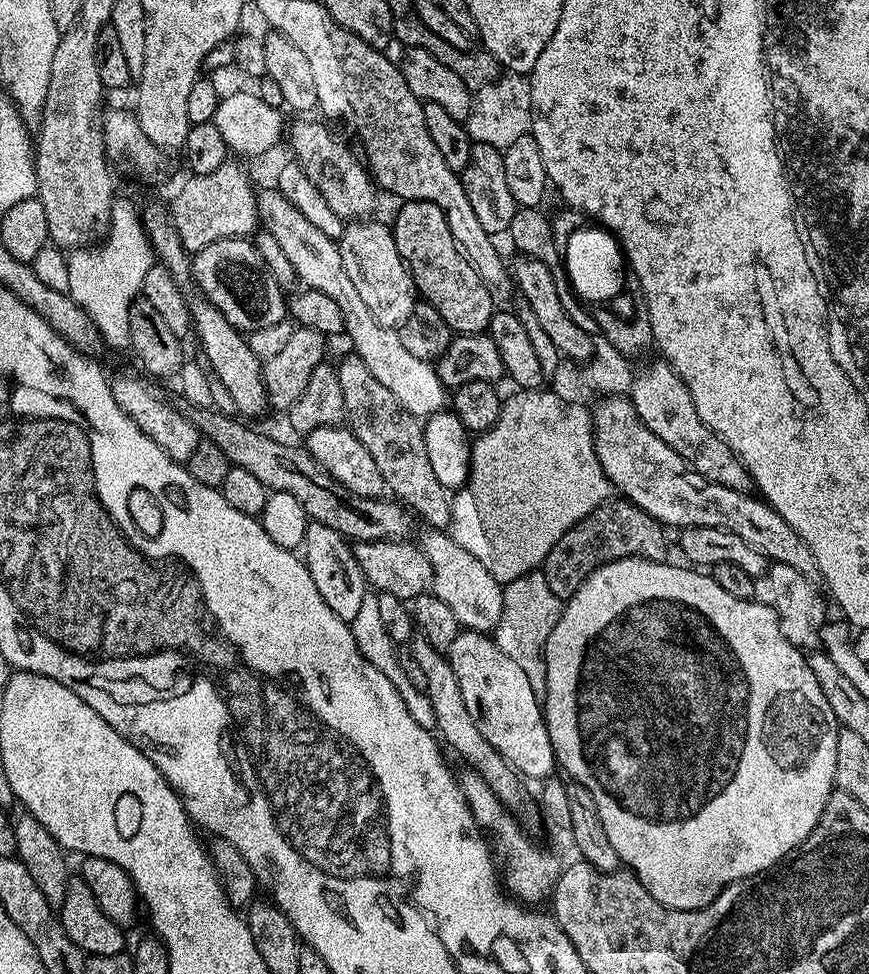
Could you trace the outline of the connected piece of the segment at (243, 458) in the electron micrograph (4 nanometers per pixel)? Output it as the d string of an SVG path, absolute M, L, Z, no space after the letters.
M212 408L191 409L190 419L200 431L201 437L221 447L229 465L250 470L250 474L254 474L254 478L258 478L258 482L262 482L262 486L266 486L269 492L294 494L294 498L302 502L302 510L306 510L309 521L330 526L337 537L349 536L349 541L352 542L402 540L409 535L407 532L412 528L414 516L405 505L392 498L354 494L346 490L342 482L335 480L303 446L296 445L295 448L272 436L263 436L262 433L247 428L243 419L216 411Z

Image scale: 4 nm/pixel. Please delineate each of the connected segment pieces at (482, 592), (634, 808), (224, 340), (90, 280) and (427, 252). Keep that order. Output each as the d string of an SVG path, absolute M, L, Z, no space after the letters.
M425 527L424 533L418 539L418 546L430 558L430 570L432 571L431 591L446 606L450 606L450 611L454 618L458 618L461 629L473 632L491 633L498 626L502 618L502 602L504 601L504 589L502 585L474 558L474 554L469 554L447 531L438 528Z
M627 556L625 560L612 560L608 564L603 564L584 579L580 589L563 605L558 622L544 647L546 694L542 697L542 707L544 720L548 723L550 730L550 742L556 751L556 763L561 769L565 768L572 775L571 779L575 783L586 786L586 790L590 790L590 798L594 798L598 818L602 818L602 830L606 830L606 838L610 838L610 846L614 846L621 865L627 866L635 872L644 889L662 906L694 912L711 904L728 885L736 880L757 876L759 872L766 872L780 861L785 860L812 833L814 826L818 826L818 822L822 818L822 810L826 810L826 802L836 788L838 734L841 726L836 720L834 710L830 710L830 702L826 702L826 694L822 694L822 686L818 686L818 678L814 678L814 670L810 670L805 653L801 649L795 648L790 642L786 642L776 617L776 611L772 609L771 603L759 604L759 599L756 598L750 600L734 598L734 594L726 594L726 590L722 590L722 586L718 586L718 582L714 582L711 575L704 573L703 576L700 573L703 571L693 570L688 566L679 568L678 565L672 563L643 560L641 556Z
M196 294L188 301L188 309L192 315L192 327L194 337L200 342L200 348L204 351L204 356L208 359L207 367L211 375L226 386L226 394L230 404L237 408L235 411L241 417L260 416L264 411L269 411L268 391L264 385L264 370L261 360L250 350L245 333L234 327L209 300L205 300L203 295Z
M117 199L112 205L103 239L95 246L69 251L67 258L70 270L68 295L82 306L82 310L86 310L86 314L90 314L105 345L127 349L130 345L132 303L141 295L142 278L146 278L146 270L150 270L154 263L152 243L148 241L138 208L136 212L130 201Z
M406 200L396 212L396 224L391 225L398 254L405 260L417 293L452 327L456 334L480 334L487 329L494 311L494 294L482 282L478 270L465 258L450 234L450 226L434 206L425 200Z

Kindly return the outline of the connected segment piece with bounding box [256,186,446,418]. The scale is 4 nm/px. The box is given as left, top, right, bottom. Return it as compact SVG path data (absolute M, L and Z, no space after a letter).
M275 186L261 187L257 191L256 214L266 231L274 234L286 258L290 258L290 266L294 266L297 281L305 289L313 288L326 294L326 298L331 298L338 305L338 310L342 310L343 335L348 336L352 343L351 351L354 355L366 362L366 370L370 370L370 374L374 374L374 378L378 378L378 382L382 382L382 386L386 386L386 390L398 398L398 402L411 416L427 418L441 411L446 404L446 389L435 367L429 361L414 358L414 354L407 352L399 331L382 326L382 322L370 314L366 302L362 302L354 282L346 274L339 243L326 238L318 226L311 225Z

